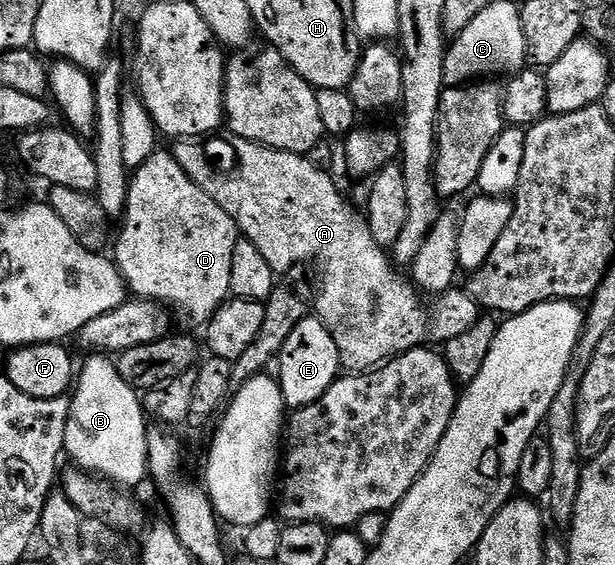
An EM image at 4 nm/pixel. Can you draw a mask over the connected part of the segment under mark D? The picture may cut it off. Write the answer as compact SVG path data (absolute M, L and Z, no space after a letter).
M155 150L140 167L133 169L126 211L120 223L122 233L118 236L112 260L135 297L153 300L171 309L179 308L184 315L199 322L209 320L214 311L226 303L231 295L230 266L236 225L229 214L174 161L169 151Z

